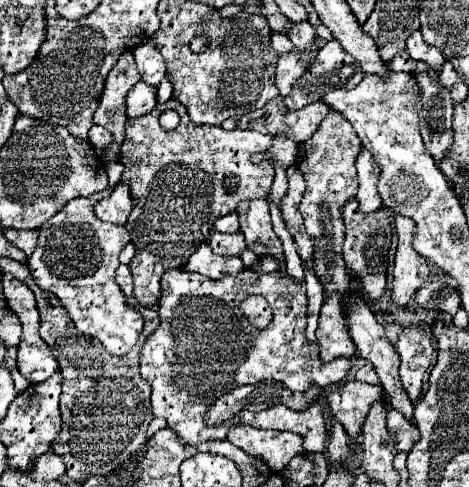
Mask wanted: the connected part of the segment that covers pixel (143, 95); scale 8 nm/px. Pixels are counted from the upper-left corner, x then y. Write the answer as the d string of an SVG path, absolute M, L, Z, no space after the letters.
M139 81L131 93L127 95L127 117L129 119L137 119L137 117L143 117L147 113L151 113L157 105L157 97L155 97L155 91L151 85Z

